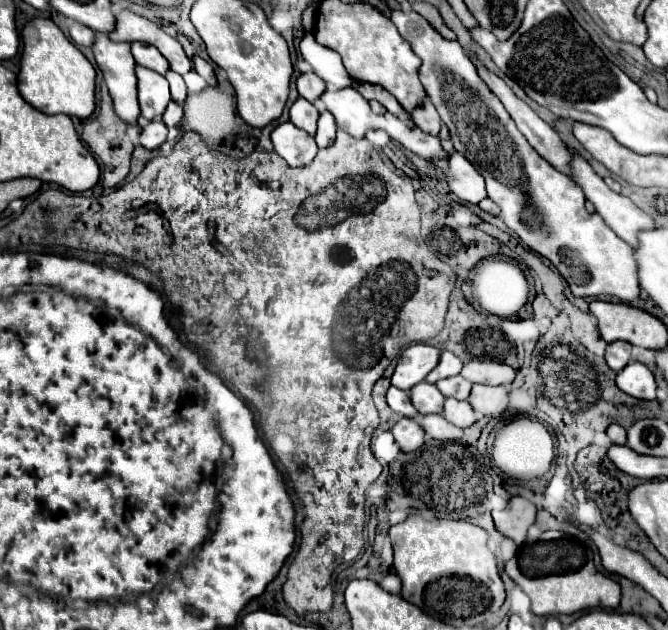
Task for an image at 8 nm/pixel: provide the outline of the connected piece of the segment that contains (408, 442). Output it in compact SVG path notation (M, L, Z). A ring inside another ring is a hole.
M401 418L393 428L391 434L395 438L395 442L399 444L401 452L413 452L417 448L423 446L425 442L425 432L421 430L421 426L413 420L413 418Z

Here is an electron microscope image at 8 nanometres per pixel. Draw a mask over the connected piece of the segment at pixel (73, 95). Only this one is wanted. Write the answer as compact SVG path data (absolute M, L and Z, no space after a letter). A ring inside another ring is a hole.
M33 18L21 30L23 54L17 74L17 88L25 102L45 114L67 114L89 118L95 110L95 68L73 42L49 20Z

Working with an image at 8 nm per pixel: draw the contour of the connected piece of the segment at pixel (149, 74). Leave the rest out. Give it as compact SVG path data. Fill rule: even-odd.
M135 68L137 80L139 80L139 106L141 116L145 120L159 120L171 102L169 96L169 84L161 74L155 74L153 70Z

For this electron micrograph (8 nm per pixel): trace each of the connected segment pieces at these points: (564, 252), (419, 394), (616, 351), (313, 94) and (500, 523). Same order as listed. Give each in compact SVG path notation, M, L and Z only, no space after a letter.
M393 12L393 24L421 58L419 80L429 100L449 128L453 146L485 178L487 196L501 208L499 218L533 252L547 258L567 280L575 296L613 296L623 304L639 298L633 248L599 218L585 210L583 192L545 158L541 158L517 130L499 98L487 90L475 66L457 40L443 38L417 12Z
M419 382L417 386L413 386L409 390L409 396L419 414L439 414L443 410L443 394L429 382Z
M613 342L613 344L609 344L607 350L605 350L607 366L611 370L615 370L615 372L623 370L631 360L631 348L633 346L629 342Z
M301 74L297 78L297 90L301 98L315 102L325 92L325 82L317 74Z
M515 496L509 500L505 510L493 512L493 522L501 534L505 534L507 538L515 540L517 546L521 546L525 542L527 528L535 522L535 506L529 500Z

